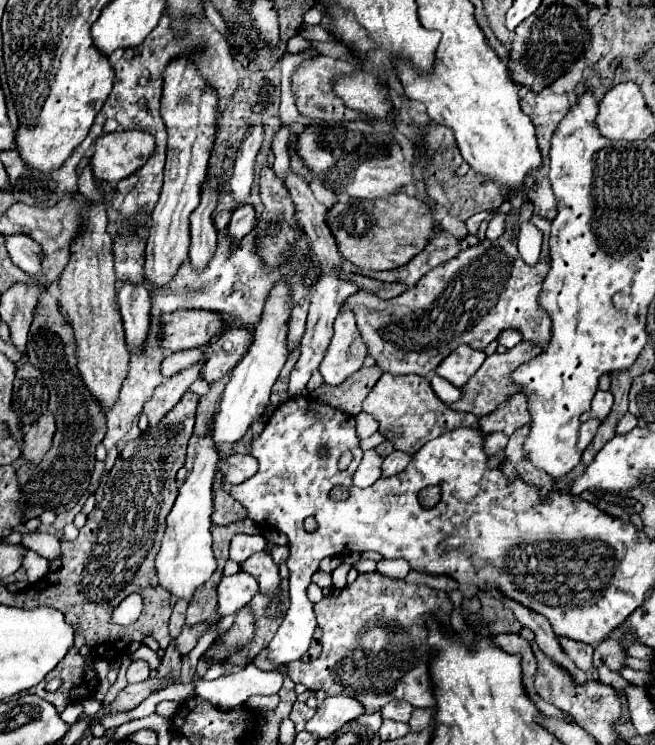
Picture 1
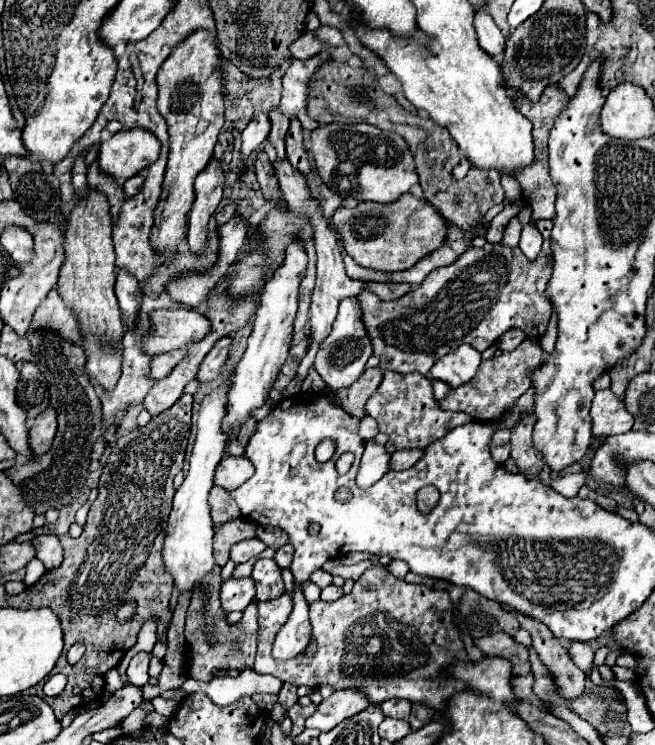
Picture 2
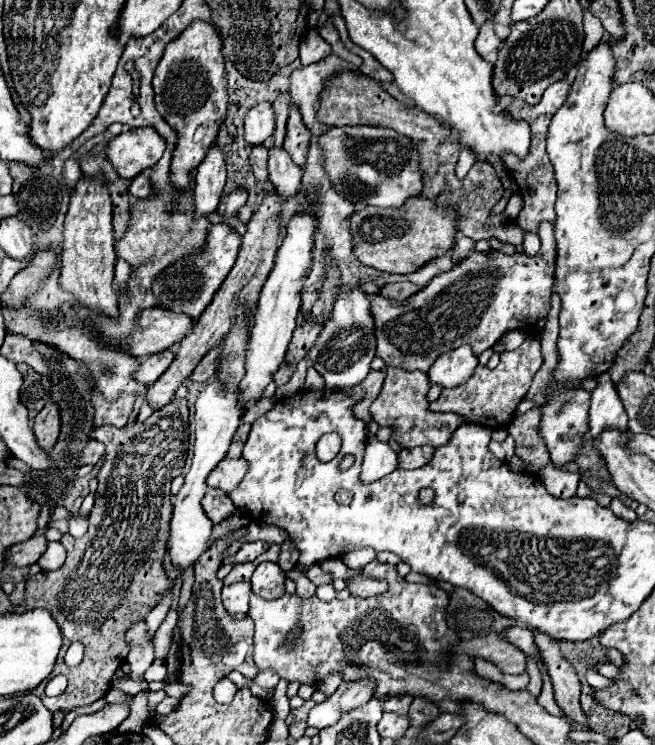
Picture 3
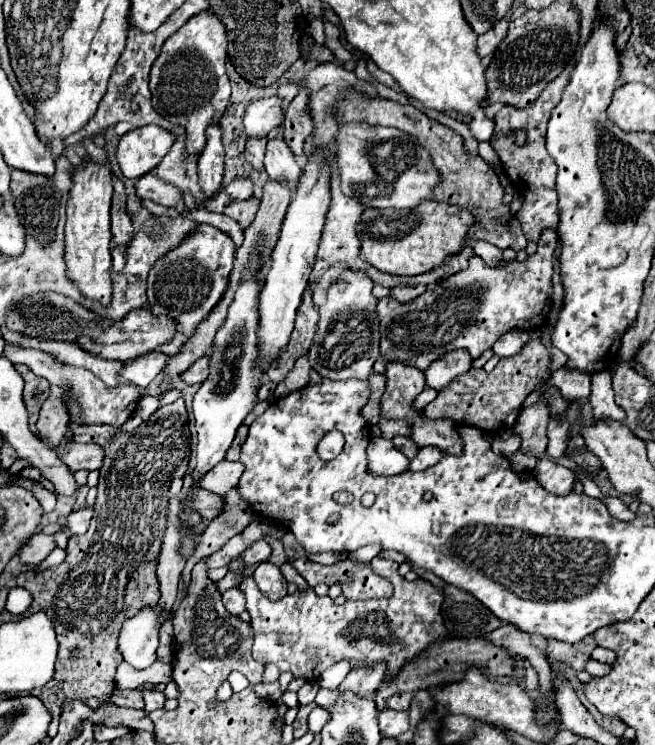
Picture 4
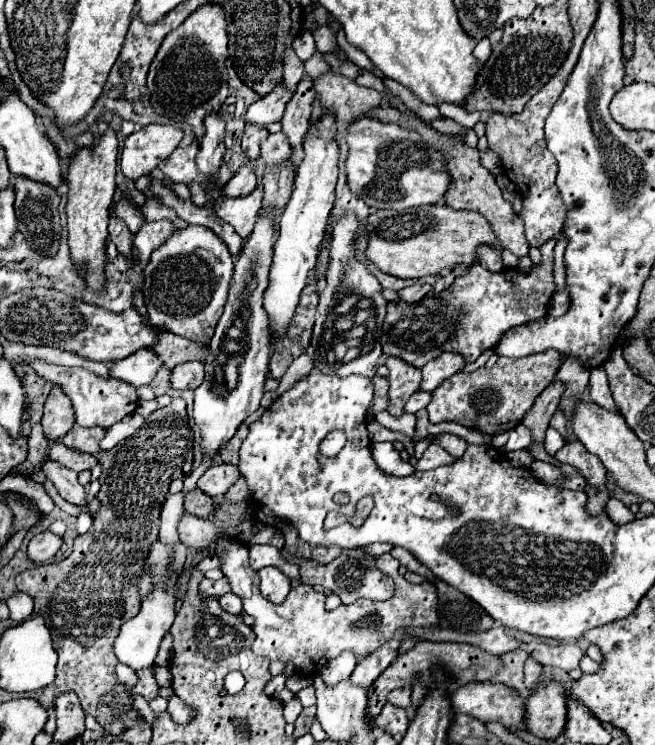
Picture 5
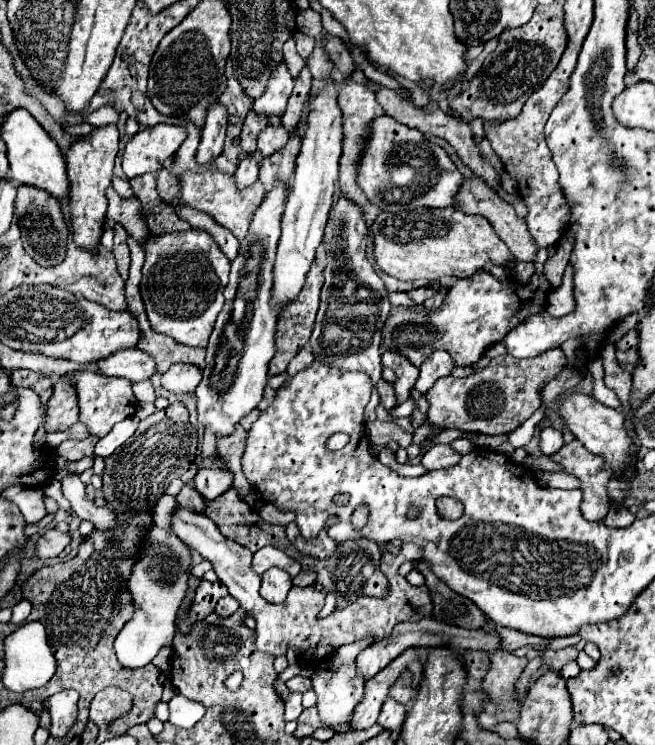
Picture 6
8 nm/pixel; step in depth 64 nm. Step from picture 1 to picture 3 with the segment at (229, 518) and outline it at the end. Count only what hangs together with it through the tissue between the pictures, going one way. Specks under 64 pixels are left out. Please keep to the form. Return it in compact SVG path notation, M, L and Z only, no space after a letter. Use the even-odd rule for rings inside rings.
M208 488L206 494L204 494L204 498L202 498L202 508L204 508L206 516L214 524L218 524L218 522L222 522L224 518L228 518L234 512L234 502L222 490L218 492L214 488Z

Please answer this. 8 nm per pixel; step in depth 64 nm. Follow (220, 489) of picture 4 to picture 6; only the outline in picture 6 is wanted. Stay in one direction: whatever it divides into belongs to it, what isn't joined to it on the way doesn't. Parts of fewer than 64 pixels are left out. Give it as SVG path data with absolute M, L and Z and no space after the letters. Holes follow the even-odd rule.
M216 466L208 470L200 468L198 474L194 476L194 488L200 492L202 498L214 500L232 486L232 480L234 480L234 474L230 470L220 470Z

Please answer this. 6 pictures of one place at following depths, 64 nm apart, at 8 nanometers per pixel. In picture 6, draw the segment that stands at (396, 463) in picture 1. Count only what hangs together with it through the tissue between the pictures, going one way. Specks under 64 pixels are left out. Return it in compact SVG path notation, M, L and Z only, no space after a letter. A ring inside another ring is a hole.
M436 444L432 446L424 458L422 458L422 466L426 470L440 470L440 468L450 468L454 464L458 464L462 458L462 454L458 454L452 446L442 446L442 444Z

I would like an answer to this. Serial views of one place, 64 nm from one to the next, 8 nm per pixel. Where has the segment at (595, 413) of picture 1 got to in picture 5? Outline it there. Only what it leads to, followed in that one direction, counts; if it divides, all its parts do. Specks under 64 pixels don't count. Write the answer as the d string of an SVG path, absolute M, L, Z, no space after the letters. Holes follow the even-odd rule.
M602 366L590 370L590 396L598 406L602 406L606 410L616 410L616 404L612 400L612 392L608 388L608 378L606 378Z

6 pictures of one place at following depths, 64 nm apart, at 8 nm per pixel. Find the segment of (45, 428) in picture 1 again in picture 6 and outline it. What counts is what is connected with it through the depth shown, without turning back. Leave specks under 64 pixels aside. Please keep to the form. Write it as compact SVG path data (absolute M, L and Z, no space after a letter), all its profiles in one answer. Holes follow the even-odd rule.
M64 374L54 384L54 394L48 400L48 418L46 432L60 432L78 422L78 396L70 374Z

